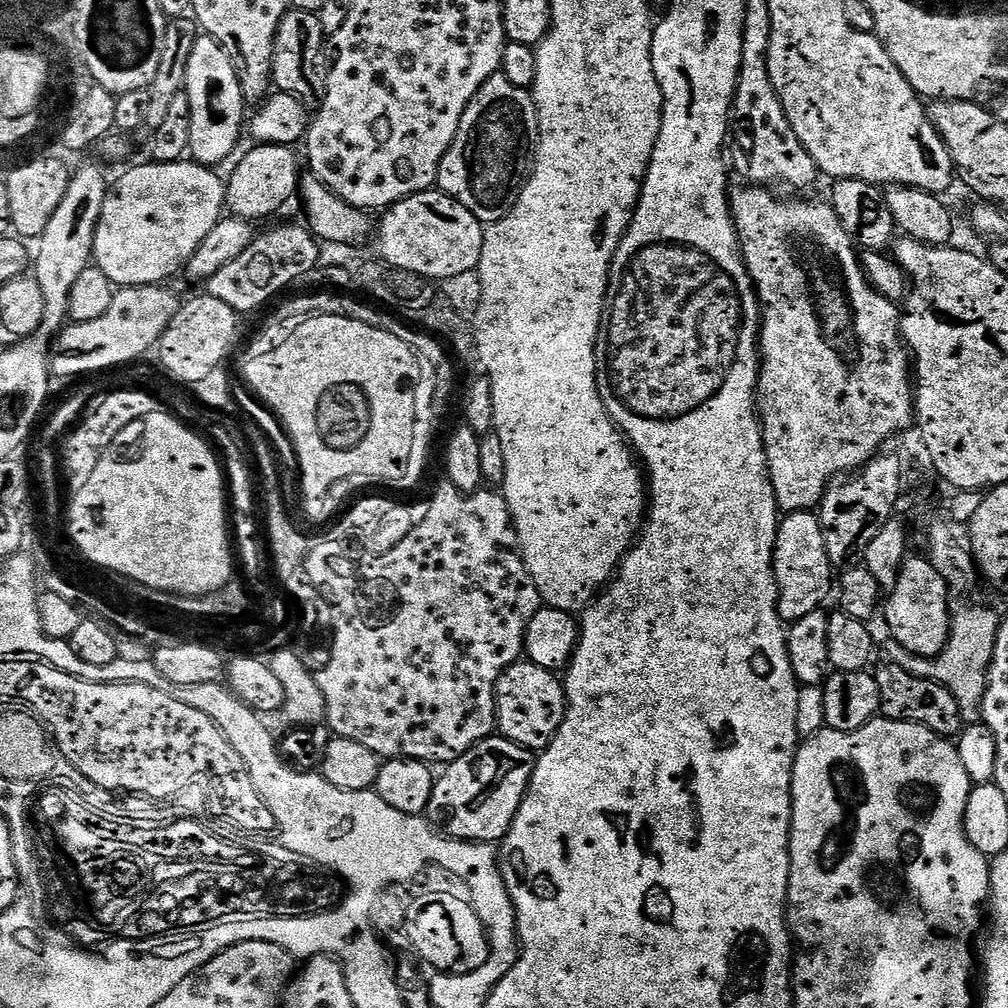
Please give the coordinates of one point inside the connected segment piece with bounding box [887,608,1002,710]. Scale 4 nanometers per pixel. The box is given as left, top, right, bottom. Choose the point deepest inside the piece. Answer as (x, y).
(963, 668)

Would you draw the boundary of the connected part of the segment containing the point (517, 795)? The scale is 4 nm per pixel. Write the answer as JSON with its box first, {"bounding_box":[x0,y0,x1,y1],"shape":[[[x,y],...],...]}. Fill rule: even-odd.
{"bounding_box":[426,734,537,844],"shape":[[[499,734],[489,736],[487,740],[478,742],[469,752],[462,754],[462,758],[447,765],[441,771],[444,773],[439,773],[426,813],[427,819],[450,840],[470,840],[473,844],[503,841],[512,824],[515,823],[524,797],[528,794],[528,788],[532,785],[537,761],[537,757],[521,744],[505,740]]]}

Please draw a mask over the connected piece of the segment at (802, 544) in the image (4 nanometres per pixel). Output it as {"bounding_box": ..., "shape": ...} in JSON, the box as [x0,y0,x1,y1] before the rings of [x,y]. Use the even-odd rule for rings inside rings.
{"bounding_box":[776,511,834,622],"shape":[[[811,511],[785,515],[776,532],[776,585],[778,610],[785,622],[795,622],[825,607],[824,599],[834,592],[834,565],[826,550],[824,528]]]}

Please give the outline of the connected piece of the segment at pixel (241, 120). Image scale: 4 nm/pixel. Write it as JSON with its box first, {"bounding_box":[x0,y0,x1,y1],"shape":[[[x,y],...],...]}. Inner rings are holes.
{"bounding_box":[186,35,246,166],"shape":[[[197,35],[190,63],[186,66],[186,86],[190,98],[190,146],[191,159],[205,166],[220,166],[232,156],[240,144],[240,135],[246,132],[246,97],[240,81],[240,69],[231,54],[212,36]]]}

